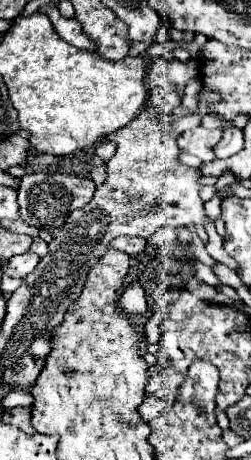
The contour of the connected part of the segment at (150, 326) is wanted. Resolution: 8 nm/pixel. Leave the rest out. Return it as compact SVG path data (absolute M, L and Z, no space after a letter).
M157 309L151 318L146 322L143 328L144 336L149 344L159 342L161 338L161 332L159 330L159 324L165 317L166 313L161 313L161 309Z

